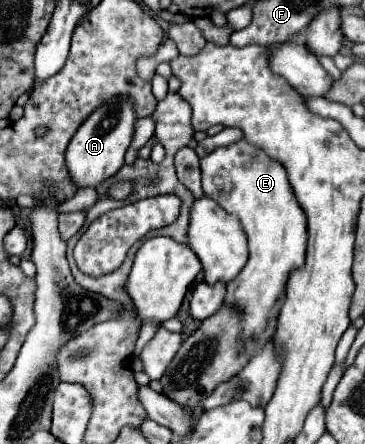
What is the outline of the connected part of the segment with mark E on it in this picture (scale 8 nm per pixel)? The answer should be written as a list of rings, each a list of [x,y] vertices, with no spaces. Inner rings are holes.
[[[244,137],[228,147],[218,147],[202,159],[202,189],[206,197],[212,197],[226,213],[234,215],[248,235],[250,259],[226,285],[226,303],[242,311],[244,339],[250,341],[256,333],[264,331],[268,313],[284,291],[290,271],[304,265],[308,241],[306,215],[300,211],[296,195],[292,195],[284,167],[276,159],[268,159],[260,147],[252,147]]]

